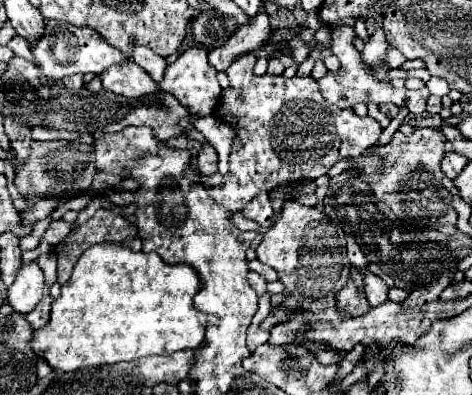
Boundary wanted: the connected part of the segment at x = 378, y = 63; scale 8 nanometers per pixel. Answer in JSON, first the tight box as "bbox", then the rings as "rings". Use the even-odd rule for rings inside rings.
{"bbox":[363,29,389,81],"rings":[[[375,29],[373,35],[369,37],[369,41],[365,41],[365,49],[363,49],[363,61],[369,63],[373,67],[373,71],[387,81],[387,65],[385,65],[385,51],[387,51],[389,43],[385,39],[385,31],[383,29]]]}

